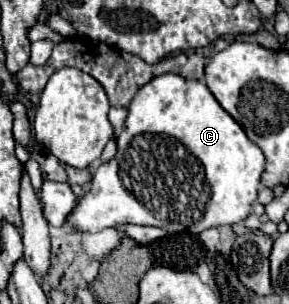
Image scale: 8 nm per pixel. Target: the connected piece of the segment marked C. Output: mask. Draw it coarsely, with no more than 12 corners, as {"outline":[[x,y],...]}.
{"outline":[[203,81],[133,97],[67,221],[241,223],[265,157]]}

